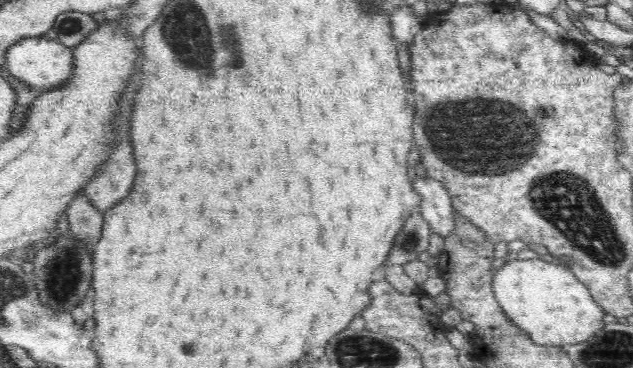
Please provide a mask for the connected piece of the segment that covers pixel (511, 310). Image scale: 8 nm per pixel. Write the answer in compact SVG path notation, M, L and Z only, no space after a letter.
M540 258L512 260L496 271L491 286L496 301L512 325L527 333L536 345L564 347L582 343L606 325L602 320L605 311L564 265Z

